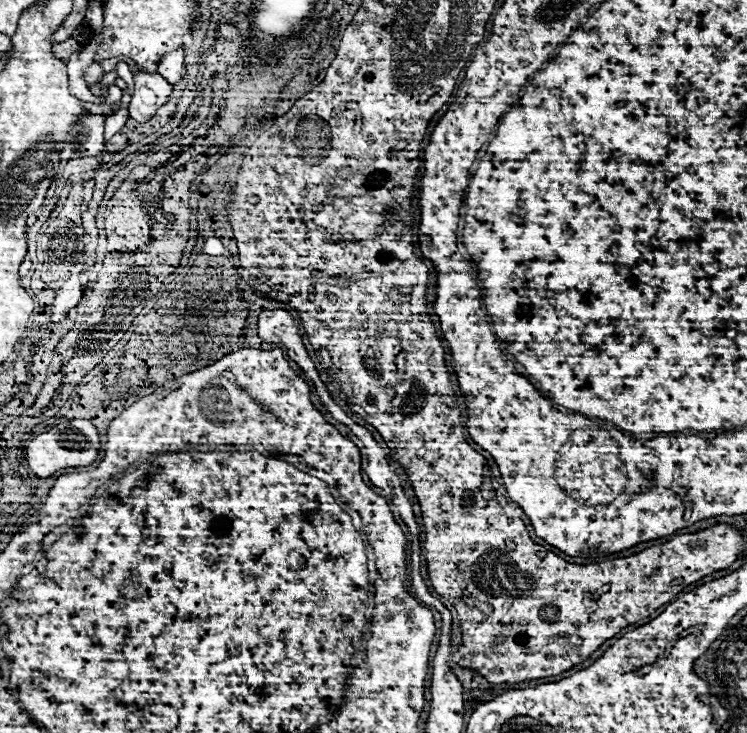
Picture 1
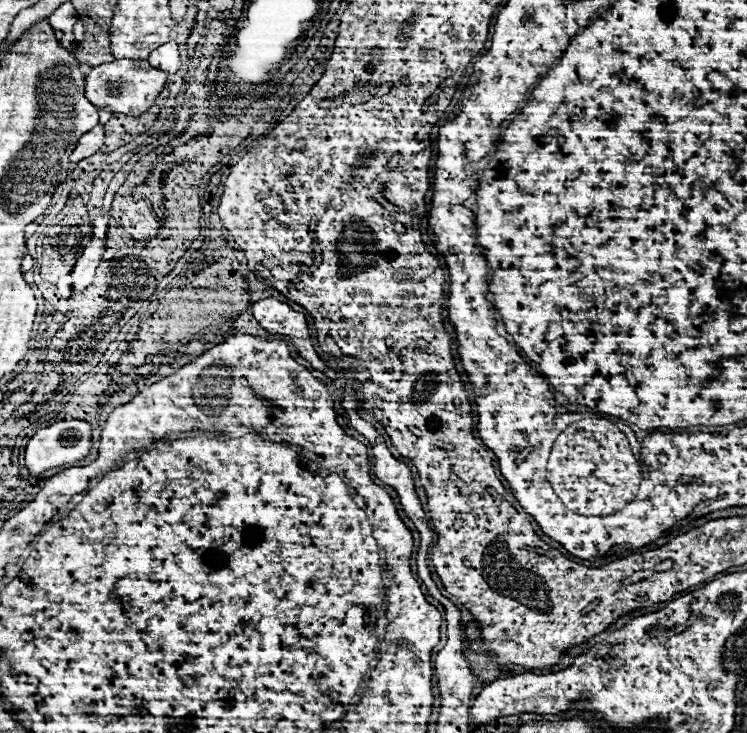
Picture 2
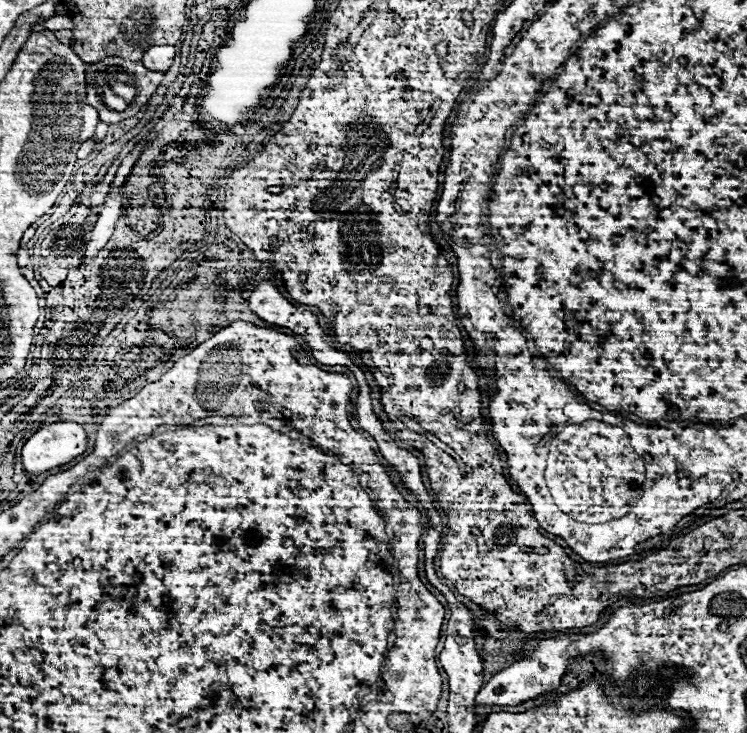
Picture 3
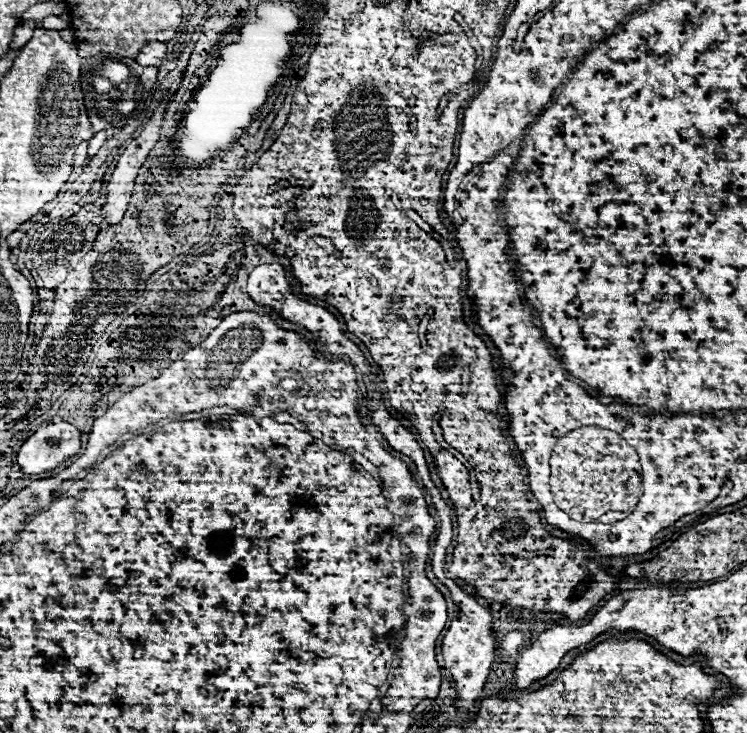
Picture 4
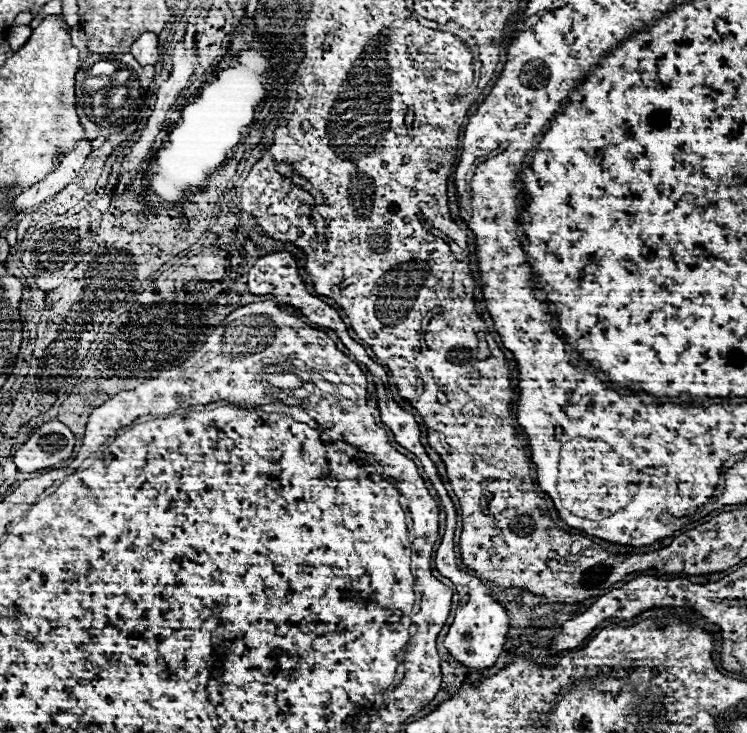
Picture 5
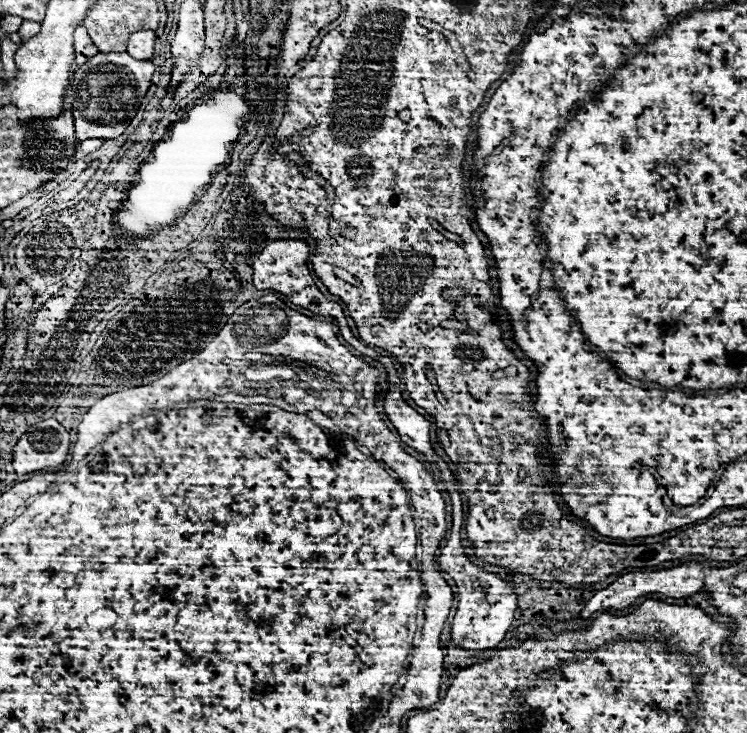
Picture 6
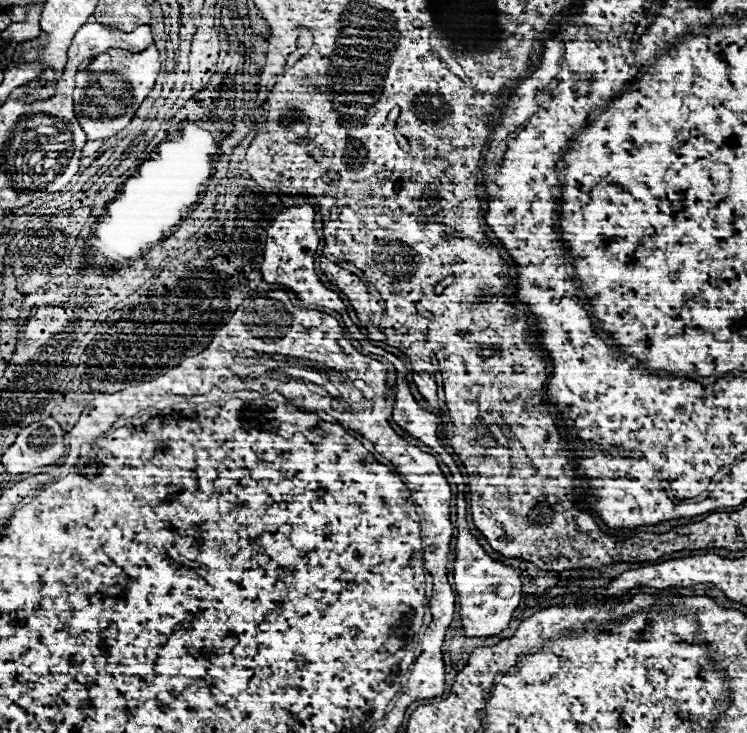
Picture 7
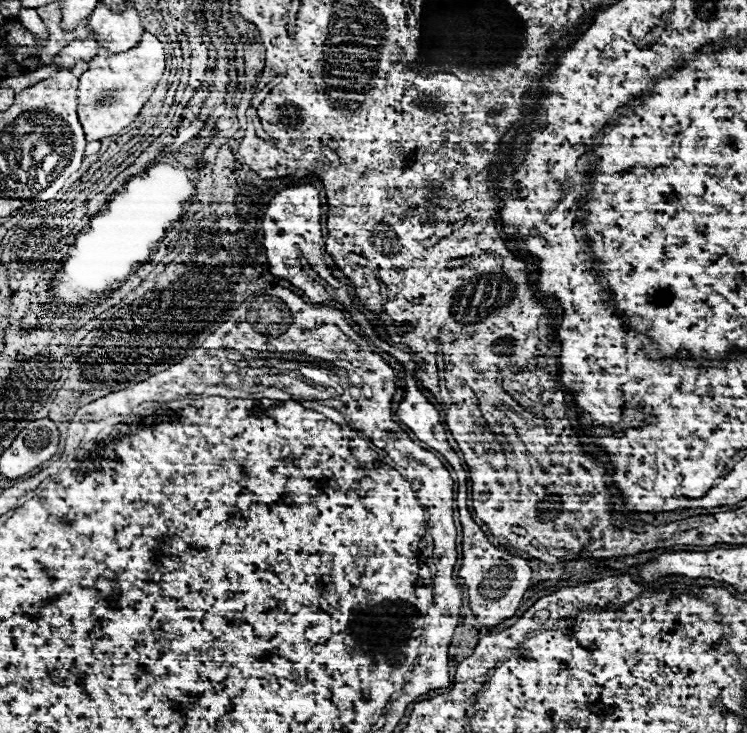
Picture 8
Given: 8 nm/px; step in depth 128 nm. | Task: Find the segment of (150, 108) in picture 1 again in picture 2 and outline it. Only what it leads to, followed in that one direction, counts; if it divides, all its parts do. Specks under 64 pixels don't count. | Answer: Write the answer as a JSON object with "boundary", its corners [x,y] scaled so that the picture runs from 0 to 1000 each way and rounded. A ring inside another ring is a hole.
{"boundary":[[[153,82],[139,90],[129,90],[115,101],[115,134],[131,145],[145,147],[154,156],[171,156],[171,158],[190,158],[201,145],[206,145],[206,136],[220,123],[225,112],[225,101],[203,93],[195,82]],[[158,112],[158,117],[153,117]],[[182,134],[182,142],[179,142]]]}

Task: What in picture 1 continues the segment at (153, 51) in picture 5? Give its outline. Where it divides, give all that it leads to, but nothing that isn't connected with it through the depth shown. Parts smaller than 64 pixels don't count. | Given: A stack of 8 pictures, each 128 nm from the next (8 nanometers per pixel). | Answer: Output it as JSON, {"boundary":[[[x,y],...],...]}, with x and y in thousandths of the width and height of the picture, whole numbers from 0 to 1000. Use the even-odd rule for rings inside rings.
{"boundary":[[[233,68],[214,82],[212,101],[217,101],[228,115],[238,115],[246,104],[246,68]]]}

